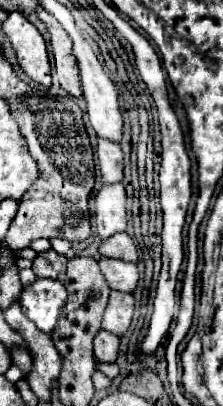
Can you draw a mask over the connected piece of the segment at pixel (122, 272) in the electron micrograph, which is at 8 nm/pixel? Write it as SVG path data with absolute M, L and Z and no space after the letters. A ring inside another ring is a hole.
M102 258L100 260L100 270L112 290L118 292L134 292L138 286L138 268L136 264L124 262L124 260L114 260L114 258Z

